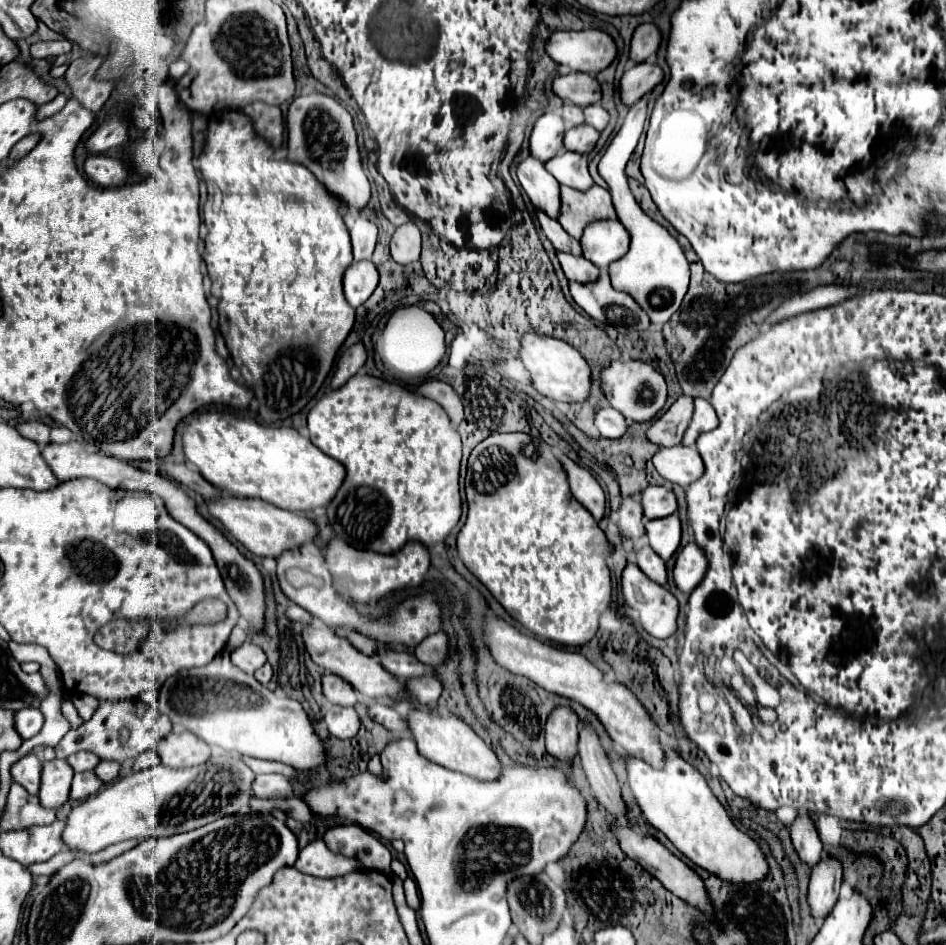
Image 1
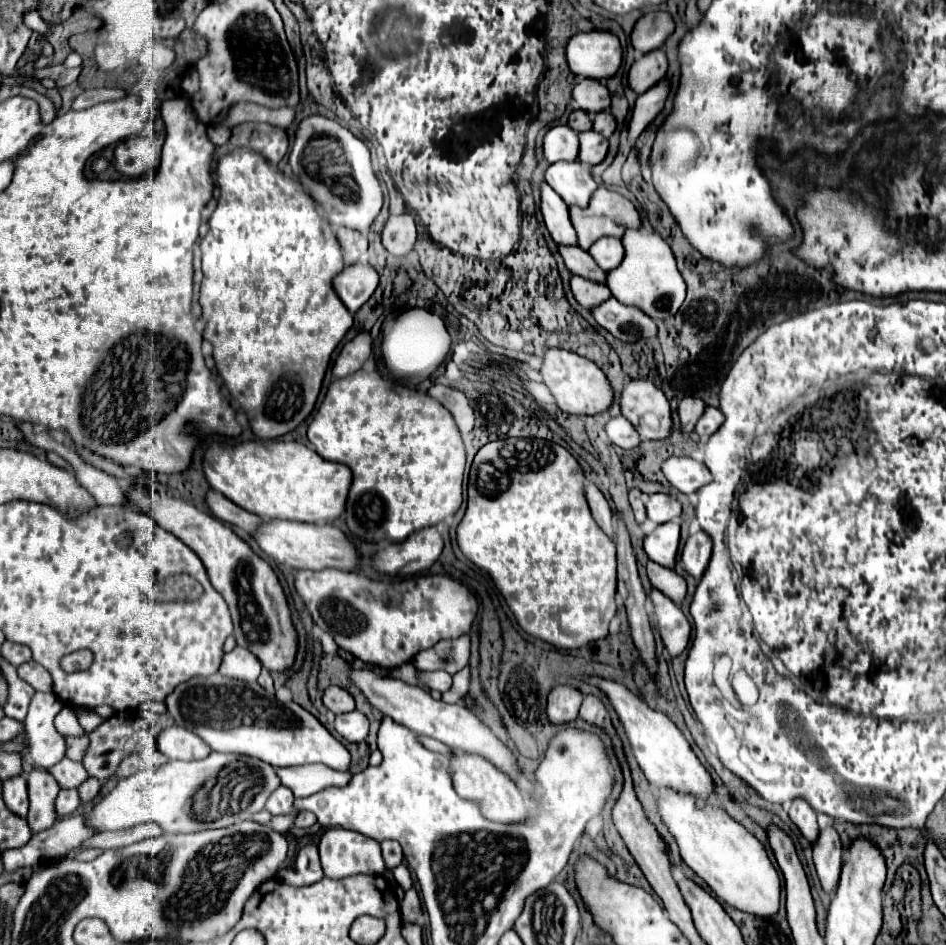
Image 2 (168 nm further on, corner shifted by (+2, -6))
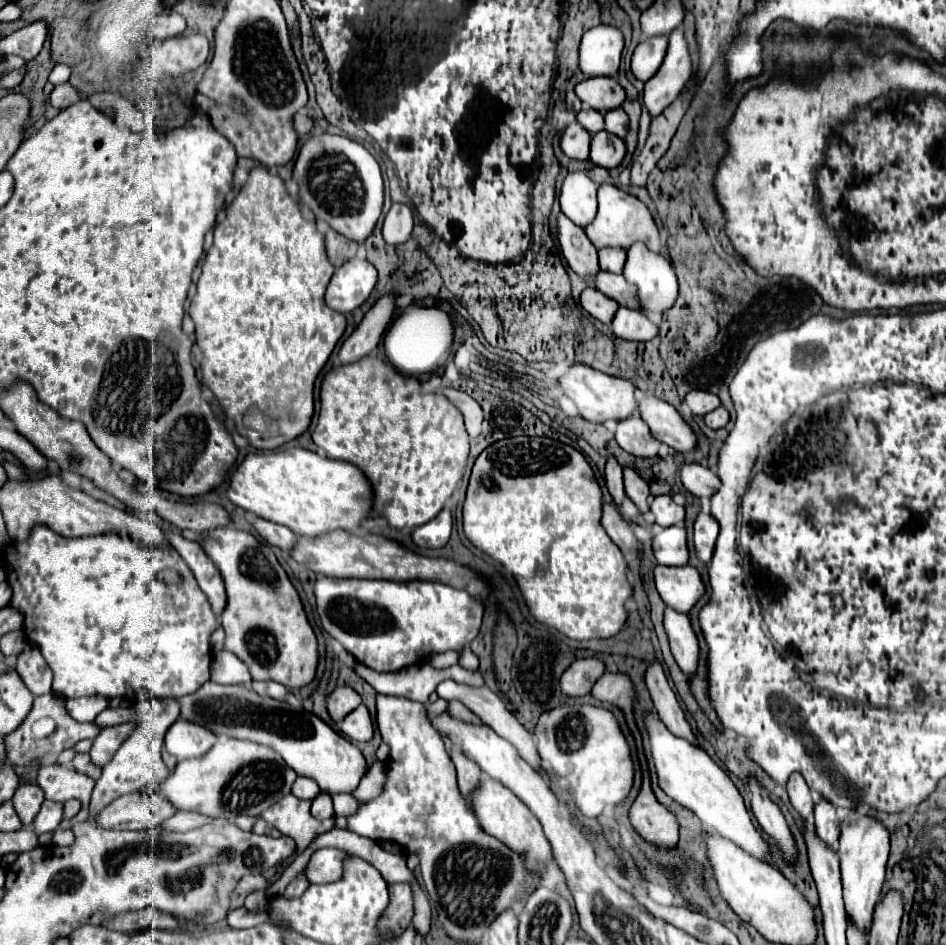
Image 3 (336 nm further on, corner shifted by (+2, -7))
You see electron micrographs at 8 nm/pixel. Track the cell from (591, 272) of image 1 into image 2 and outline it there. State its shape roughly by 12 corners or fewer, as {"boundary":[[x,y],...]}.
{"boundary":[[571,277],[571,291],[585,309],[611,297],[607,285]]}

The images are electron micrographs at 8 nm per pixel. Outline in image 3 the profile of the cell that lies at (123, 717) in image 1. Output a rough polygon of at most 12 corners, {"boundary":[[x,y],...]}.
{"boundary":[[137,722],[109,726],[93,738],[91,762],[103,768]]}

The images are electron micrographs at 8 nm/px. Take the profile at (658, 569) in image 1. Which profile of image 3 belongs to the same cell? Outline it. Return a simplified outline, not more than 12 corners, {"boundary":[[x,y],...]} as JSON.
{"boundary":[[657,566],[663,602],[689,612],[705,592],[693,566]]}

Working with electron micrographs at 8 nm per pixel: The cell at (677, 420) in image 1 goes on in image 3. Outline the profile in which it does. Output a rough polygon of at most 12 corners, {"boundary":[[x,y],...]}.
{"boundary":[[689,392],[685,404],[693,416],[705,416],[721,406],[717,396]]}

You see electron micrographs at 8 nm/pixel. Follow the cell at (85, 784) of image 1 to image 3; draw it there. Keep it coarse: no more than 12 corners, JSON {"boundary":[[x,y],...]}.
{"boundary":[[45,800],[33,830],[53,832],[61,824],[63,804]]}

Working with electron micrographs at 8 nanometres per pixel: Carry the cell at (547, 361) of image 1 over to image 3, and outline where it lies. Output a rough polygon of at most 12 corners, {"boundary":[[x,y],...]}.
{"boundary":[[573,364],[559,386],[587,420],[621,420],[635,386]]}

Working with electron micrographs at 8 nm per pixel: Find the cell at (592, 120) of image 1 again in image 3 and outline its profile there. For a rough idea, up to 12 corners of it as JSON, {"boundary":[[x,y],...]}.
{"boundary":[[623,108],[605,112],[605,130],[625,138],[629,118]]}

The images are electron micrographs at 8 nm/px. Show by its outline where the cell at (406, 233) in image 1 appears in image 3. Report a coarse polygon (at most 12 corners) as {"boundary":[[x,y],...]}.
{"boundary":[[393,204],[383,222],[387,244],[405,244],[413,232],[413,214]]}

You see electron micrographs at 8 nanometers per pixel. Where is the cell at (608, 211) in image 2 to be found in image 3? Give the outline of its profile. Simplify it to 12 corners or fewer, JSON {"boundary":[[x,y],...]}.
{"boundary":[[601,184],[583,230],[591,244],[659,252],[659,230],[635,196]]}

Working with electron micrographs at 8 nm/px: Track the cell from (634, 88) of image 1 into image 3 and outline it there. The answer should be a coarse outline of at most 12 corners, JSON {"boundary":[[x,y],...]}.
{"boundary":[[667,36],[643,40],[631,58],[633,76],[647,82],[663,64]]}

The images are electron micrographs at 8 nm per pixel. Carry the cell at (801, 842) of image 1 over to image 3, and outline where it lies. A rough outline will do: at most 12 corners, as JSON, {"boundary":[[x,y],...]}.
{"boundary":[[801,774],[787,782],[791,806],[803,820],[813,818],[815,802]]}

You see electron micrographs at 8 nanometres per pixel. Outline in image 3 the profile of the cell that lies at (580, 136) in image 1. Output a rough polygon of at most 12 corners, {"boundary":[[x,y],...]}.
{"boundary":[[605,130],[591,136],[591,162],[615,168],[625,142]]}

